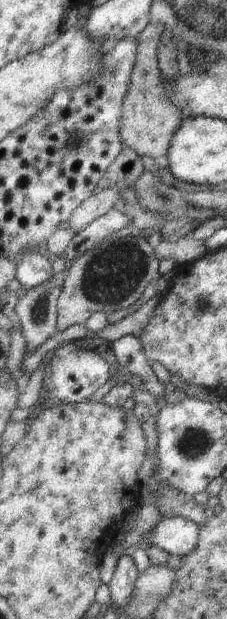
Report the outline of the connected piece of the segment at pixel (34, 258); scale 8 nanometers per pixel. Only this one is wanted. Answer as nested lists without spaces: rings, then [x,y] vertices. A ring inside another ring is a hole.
[[[34,247],[18,260],[17,280],[29,290],[47,283],[54,274],[51,261],[47,251],[45,254],[39,253]]]

